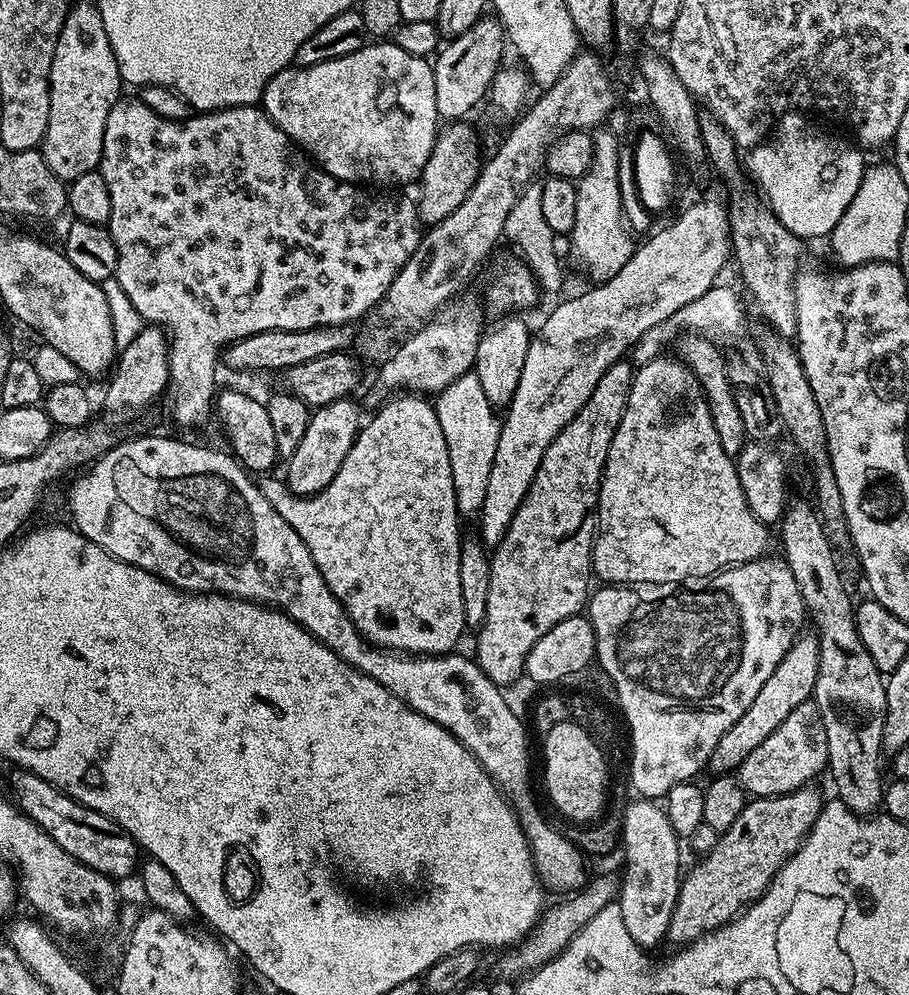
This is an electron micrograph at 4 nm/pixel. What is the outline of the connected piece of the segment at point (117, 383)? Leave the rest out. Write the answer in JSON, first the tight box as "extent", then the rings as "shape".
{"extent":[104,326,168,420],"shape":[[[144,326],[130,346],[118,352],[118,359],[111,369],[112,381],[104,392],[104,404],[112,416],[128,420],[148,408],[158,396],[163,397],[168,387],[168,345],[167,332],[159,326]]]}

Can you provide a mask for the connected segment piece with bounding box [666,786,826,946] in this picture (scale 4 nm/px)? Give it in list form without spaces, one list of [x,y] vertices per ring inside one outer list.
[[[816,786],[795,788],[781,796],[762,796],[747,801],[730,830],[719,833],[716,848],[697,859],[692,869],[687,869],[681,879],[676,909],[670,918],[666,937],[672,946],[692,943],[707,932],[729,924],[749,904],[760,899],[782,865],[803,844],[808,831],[816,825],[820,809],[825,807],[825,797],[820,797]]]

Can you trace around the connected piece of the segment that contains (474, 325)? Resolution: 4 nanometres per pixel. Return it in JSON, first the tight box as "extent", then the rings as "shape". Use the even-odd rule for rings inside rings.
{"extent":[368,295,486,409],"shape":[[[468,295],[453,299],[423,328],[399,341],[397,348],[400,349],[381,366],[380,373],[368,392],[369,409],[379,408],[385,400],[397,395],[401,390],[408,394],[438,394],[446,390],[450,382],[475,369],[478,342],[482,335],[480,326],[483,320],[486,320],[486,312],[477,297],[476,301]]]}

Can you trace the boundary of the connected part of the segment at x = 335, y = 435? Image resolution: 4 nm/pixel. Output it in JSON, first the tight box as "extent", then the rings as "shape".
{"extent":[286,398,362,496],"shape":[[[345,398],[335,400],[329,404],[321,404],[309,415],[306,434],[302,434],[302,442],[298,442],[298,450],[286,462],[288,476],[286,483],[288,489],[296,496],[313,496],[315,492],[322,491],[338,474],[338,466],[342,466],[342,458],[356,441],[356,433],[362,427],[360,408],[355,399]]]}

